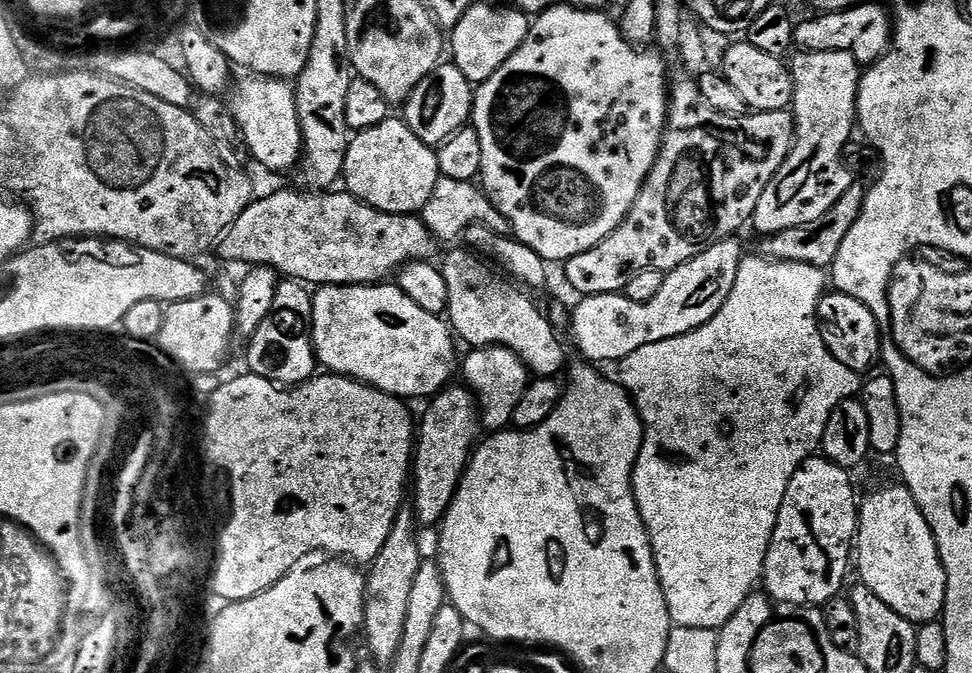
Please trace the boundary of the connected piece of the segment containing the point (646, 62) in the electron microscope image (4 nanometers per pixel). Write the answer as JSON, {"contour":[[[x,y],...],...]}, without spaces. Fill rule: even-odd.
{"contour":[[[553,3],[542,13],[539,13],[529,23],[526,42],[502,62],[502,66],[487,82],[475,89],[472,101],[471,127],[478,134],[478,142],[482,142],[482,166],[479,179],[488,194],[488,199],[500,213],[508,219],[512,227],[511,235],[520,240],[530,250],[534,250],[545,262],[563,262],[574,258],[574,254],[582,254],[602,238],[606,238],[614,230],[620,228],[620,223],[634,206],[650,170],[656,164],[656,156],[660,153],[660,141],[664,139],[664,129],[668,122],[668,101],[670,99],[670,71],[664,65],[665,57],[659,51],[641,50],[625,40],[620,33],[619,23],[611,20],[600,10],[574,8],[571,3]]]}

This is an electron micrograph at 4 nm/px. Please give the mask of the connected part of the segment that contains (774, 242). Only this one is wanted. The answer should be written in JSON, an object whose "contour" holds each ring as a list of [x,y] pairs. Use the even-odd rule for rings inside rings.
{"contour":[[[860,182],[852,183],[850,190],[846,190],[846,194],[842,194],[842,198],[838,198],[838,202],[834,202],[834,206],[830,206],[830,210],[826,210],[826,214],[822,214],[818,222],[810,222],[806,226],[763,237],[759,241],[759,255],[766,260],[789,260],[815,268],[831,269],[833,262],[838,258],[838,250],[842,250],[842,241],[845,240],[846,234],[850,234],[854,222],[862,214],[865,195],[865,185],[860,185]]]}

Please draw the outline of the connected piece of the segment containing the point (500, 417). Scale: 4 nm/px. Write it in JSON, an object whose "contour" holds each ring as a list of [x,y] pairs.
{"contour":[[[473,347],[468,353],[469,356],[462,360],[463,383],[476,401],[481,425],[492,434],[507,429],[512,424],[512,415],[518,402],[529,386],[528,367],[523,364],[518,354],[502,347]]]}

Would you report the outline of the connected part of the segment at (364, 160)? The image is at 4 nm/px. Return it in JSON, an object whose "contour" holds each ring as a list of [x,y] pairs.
{"contour":[[[389,118],[370,126],[370,130],[355,133],[349,139],[344,170],[343,187],[361,204],[368,204],[391,216],[410,216],[423,213],[434,186],[440,181],[437,149],[422,142],[403,119]]]}

